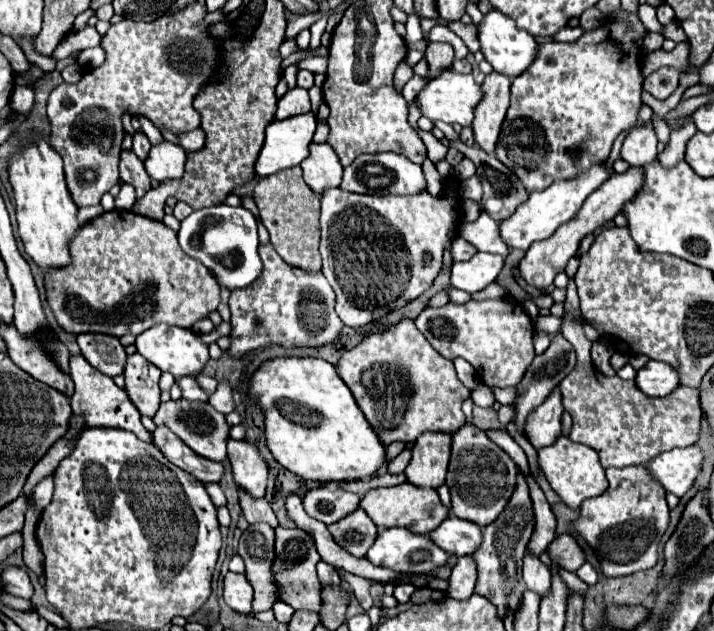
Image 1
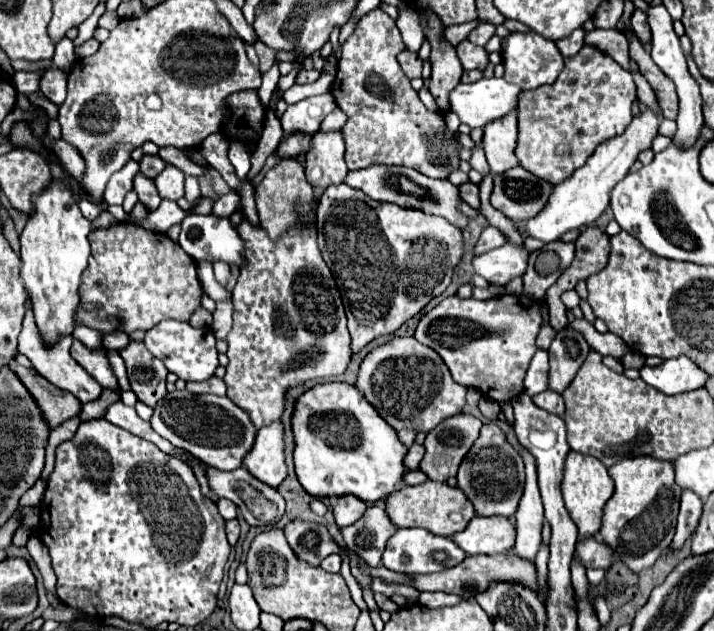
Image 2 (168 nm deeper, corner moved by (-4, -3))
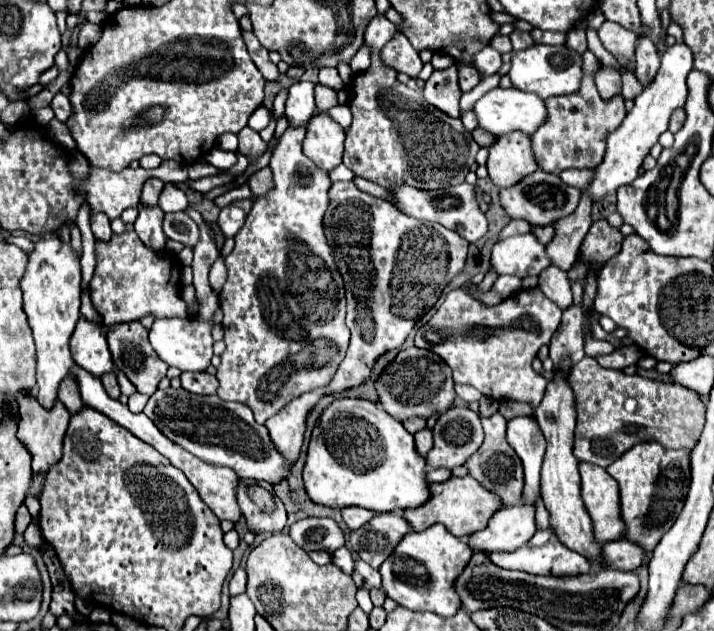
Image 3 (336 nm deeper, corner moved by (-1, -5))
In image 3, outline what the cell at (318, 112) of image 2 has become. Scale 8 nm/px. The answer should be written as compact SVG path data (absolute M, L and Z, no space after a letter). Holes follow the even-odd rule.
M309 121L297 127L289 125L279 137L269 163L275 187L263 199L255 199L245 225L235 235L235 249L225 259L229 277L219 293L225 315L223 329L227 349L217 367L217 395L223 401L245 403L253 411L257 423L265 423L295 397L327 385L349 345L349 329L345 325L345 287L337 265L333 263L331 247L323 235L323 215L329 205L327 189L331 187L331 179L301 151L307 125Z

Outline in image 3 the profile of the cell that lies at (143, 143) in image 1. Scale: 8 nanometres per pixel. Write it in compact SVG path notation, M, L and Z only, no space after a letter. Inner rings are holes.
M147 179L143 185L143 195L141 195L141 203L143 205L157 205L157 197L163 189L163 181L161 179Z

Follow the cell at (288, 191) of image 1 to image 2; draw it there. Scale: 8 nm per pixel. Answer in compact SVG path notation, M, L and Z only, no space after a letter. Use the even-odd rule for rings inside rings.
M292 159L278 163L266 173L262 183L256 187L256 207L260 215L260 225L268 231L272 239L276 239L282 231L290 227L298 227L294 207L298 203L308 203L310 199L312 199L312 185L304 177L304 167Z

